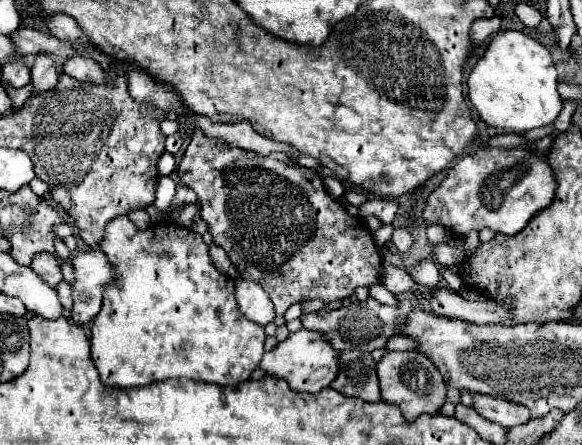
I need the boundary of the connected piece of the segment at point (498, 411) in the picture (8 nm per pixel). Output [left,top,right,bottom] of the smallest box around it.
[473,395,531,429]

